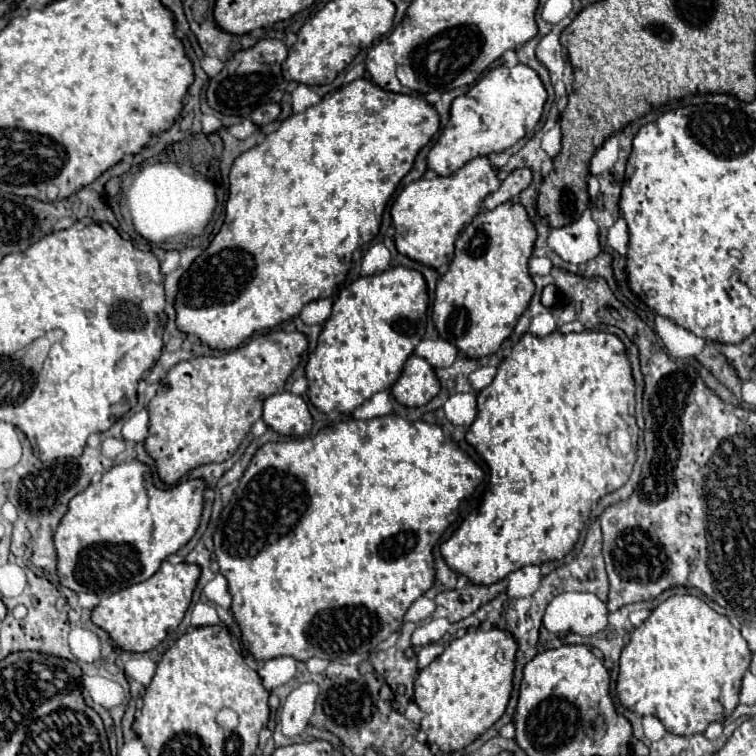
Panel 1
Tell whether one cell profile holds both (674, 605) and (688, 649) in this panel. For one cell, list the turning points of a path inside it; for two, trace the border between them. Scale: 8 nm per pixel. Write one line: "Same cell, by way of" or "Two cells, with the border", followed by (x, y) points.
Same cell, by way of (688, 627)

